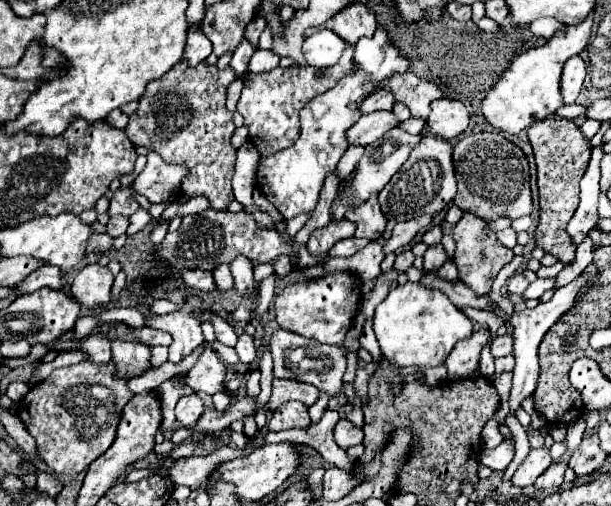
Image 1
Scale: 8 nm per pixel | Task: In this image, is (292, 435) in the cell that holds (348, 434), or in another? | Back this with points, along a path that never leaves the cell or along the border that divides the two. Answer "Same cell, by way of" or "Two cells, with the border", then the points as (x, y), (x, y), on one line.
Two cells, with the border (341, 418), (338, 421), (338, 424), (334, 427), (333, 436), (334, 441), (336, 441), (336, 443), (343, 450), (347, 450)

